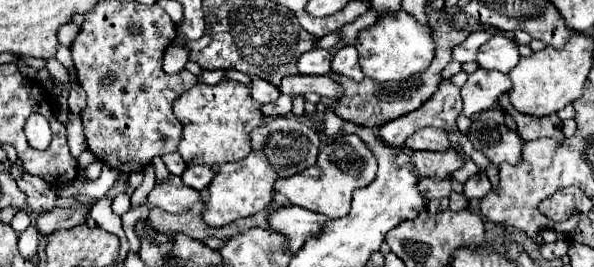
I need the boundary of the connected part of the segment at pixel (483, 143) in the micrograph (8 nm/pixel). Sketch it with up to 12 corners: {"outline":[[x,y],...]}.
{"outline":[[473,121],[469,139],[493,165],[519,163],[523,139],[495,121]]}

